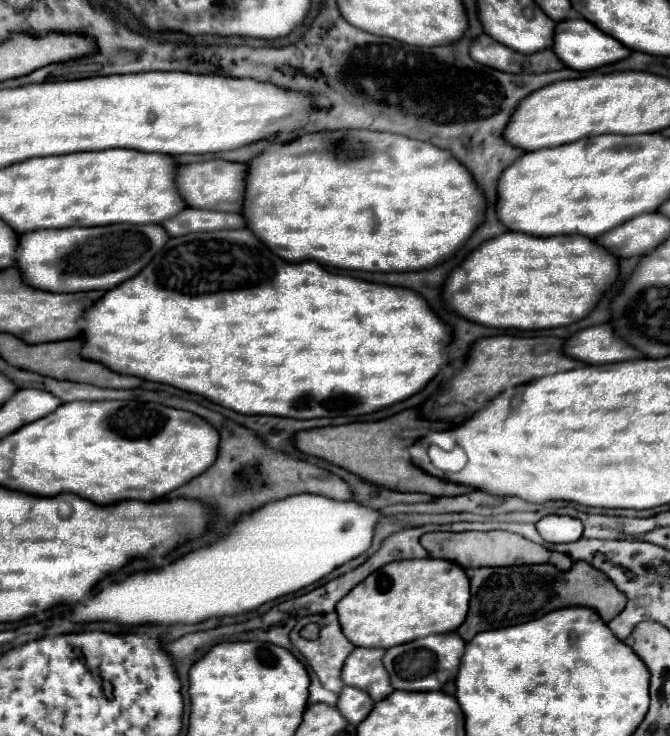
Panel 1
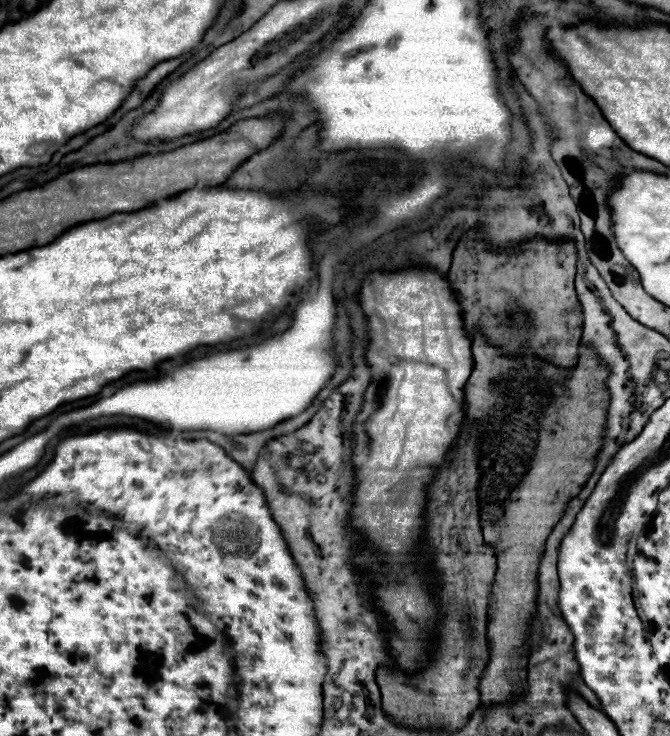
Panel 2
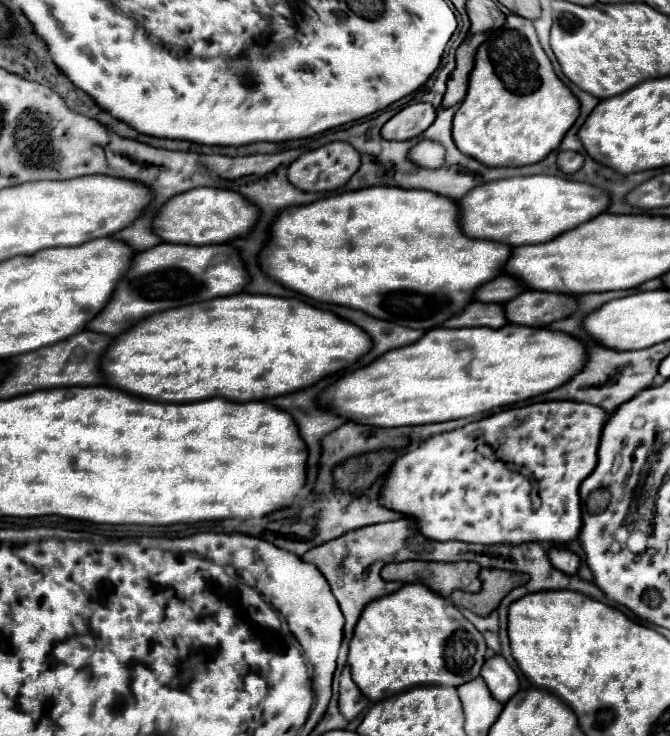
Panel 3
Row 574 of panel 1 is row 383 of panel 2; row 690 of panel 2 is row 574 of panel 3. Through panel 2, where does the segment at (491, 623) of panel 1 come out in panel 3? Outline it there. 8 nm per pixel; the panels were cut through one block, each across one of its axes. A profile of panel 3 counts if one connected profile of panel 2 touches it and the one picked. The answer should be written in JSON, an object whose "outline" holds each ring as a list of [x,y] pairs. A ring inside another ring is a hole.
{"outline":[[[484,568],[480,572],[480,580],[482,580],[482,590],[476,594],[470,592],[462,592],[456,590],[452,592],[450,600],[458,606],[458,608],[466,608],[472,610],[478,616],[488,616],[490,612],[494,612],[502,598],[514,590],[516,586],[522,586],[528,582],[526,574],[520,572],[508,572],[508,570],[496,570],[496,568]]]}

